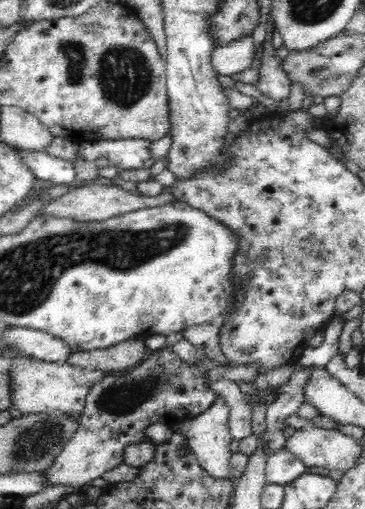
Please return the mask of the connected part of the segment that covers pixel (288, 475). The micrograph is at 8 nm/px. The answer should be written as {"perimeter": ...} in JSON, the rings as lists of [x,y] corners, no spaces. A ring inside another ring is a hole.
{"perimeter":[[[287,447],[280,448],[268,456],[265,472],[267,482],[285,486],[305,473],[306,467],[301,459],[293,455],[293,451]]]}

